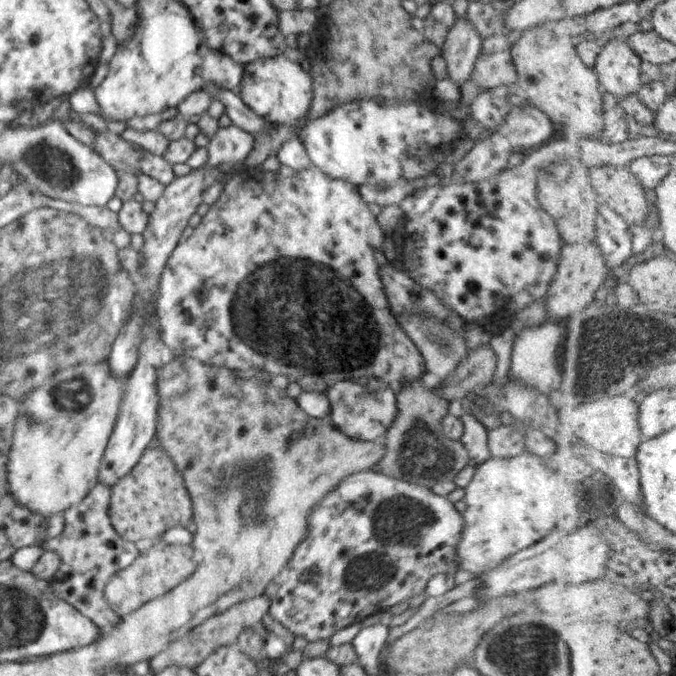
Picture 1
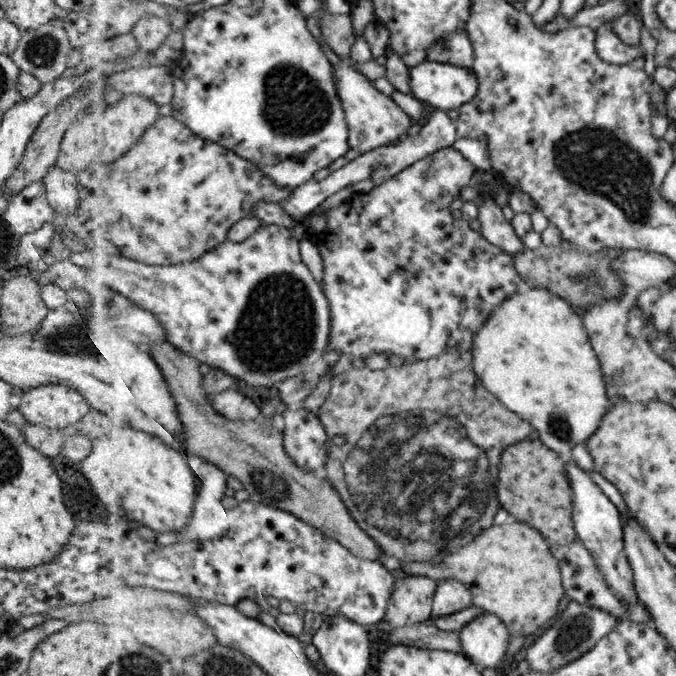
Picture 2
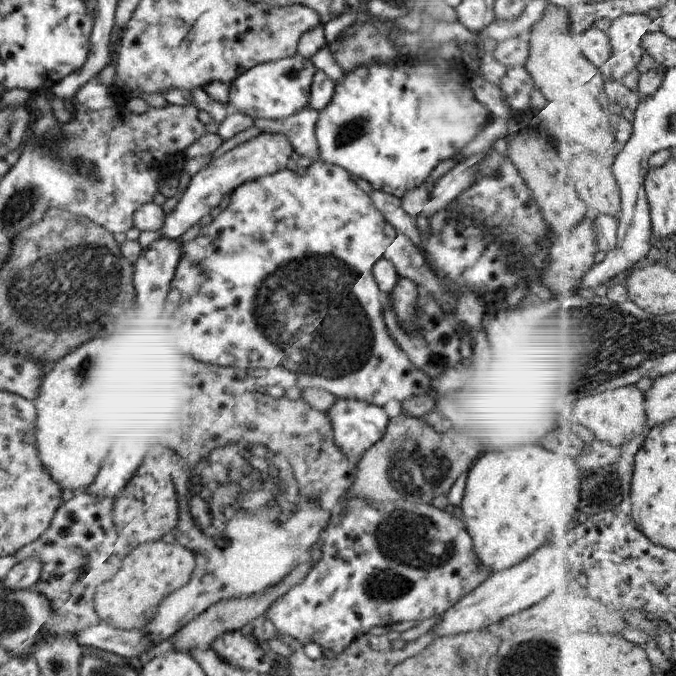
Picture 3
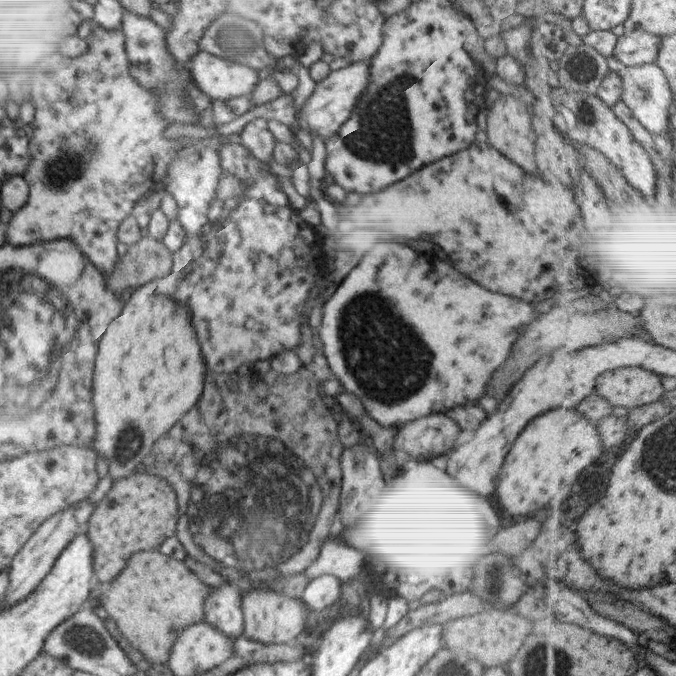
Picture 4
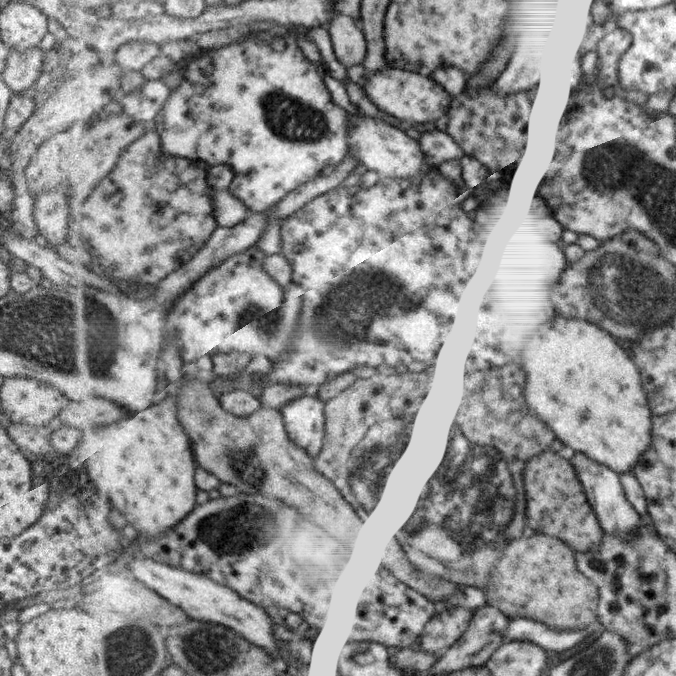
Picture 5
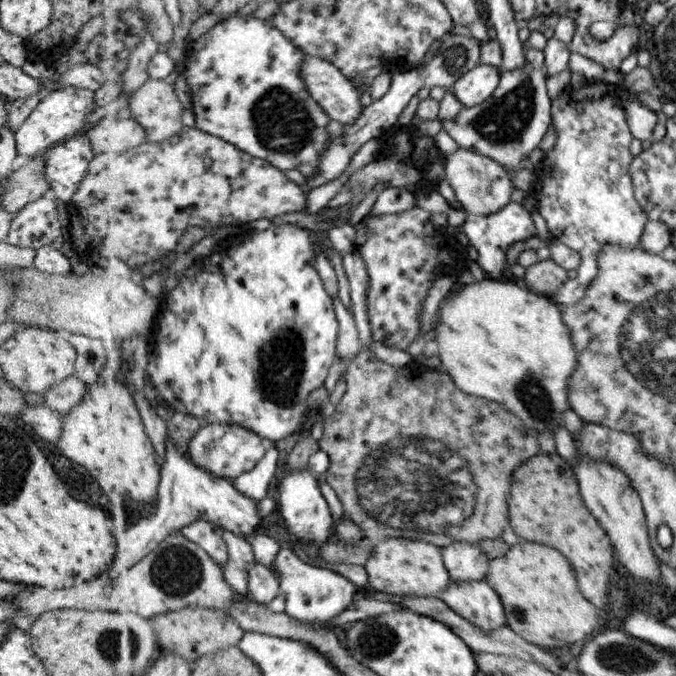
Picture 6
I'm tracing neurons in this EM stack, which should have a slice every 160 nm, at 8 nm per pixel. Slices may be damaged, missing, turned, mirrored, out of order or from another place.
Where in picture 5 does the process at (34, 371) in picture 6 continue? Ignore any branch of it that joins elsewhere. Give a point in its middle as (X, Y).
(25, 401)

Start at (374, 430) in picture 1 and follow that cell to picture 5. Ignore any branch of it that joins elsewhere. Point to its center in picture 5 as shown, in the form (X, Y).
(306, 418)

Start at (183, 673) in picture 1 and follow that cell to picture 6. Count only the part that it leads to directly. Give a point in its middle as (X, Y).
(479, 603)

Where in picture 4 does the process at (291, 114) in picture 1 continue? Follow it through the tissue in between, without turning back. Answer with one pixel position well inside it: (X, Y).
(218, 79)

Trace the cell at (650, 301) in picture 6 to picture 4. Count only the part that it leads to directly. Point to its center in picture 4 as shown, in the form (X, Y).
(28, 349)

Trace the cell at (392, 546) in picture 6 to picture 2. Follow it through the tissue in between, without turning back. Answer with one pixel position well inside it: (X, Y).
(412, 603)

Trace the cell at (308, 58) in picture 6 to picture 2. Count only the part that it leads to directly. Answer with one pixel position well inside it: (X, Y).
(375, 119)

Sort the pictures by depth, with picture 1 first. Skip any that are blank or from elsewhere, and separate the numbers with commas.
1, 3, 5, 2, 4, 6

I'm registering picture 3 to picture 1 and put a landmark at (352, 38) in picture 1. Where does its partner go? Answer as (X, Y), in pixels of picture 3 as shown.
(360, 36)

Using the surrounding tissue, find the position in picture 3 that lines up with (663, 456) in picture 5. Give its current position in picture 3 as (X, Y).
(39, 449)

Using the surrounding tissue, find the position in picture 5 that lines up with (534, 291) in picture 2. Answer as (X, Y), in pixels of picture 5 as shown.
(560, 302)

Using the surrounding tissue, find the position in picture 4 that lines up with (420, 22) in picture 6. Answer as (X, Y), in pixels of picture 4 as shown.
(274, 4)

